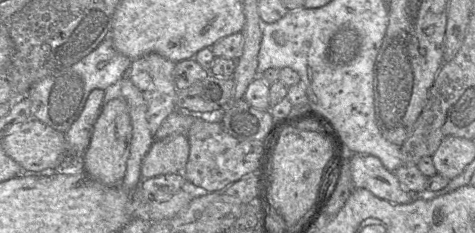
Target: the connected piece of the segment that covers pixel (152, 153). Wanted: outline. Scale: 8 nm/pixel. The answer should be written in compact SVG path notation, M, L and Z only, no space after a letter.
M173 134L162 140L155 140L142 161L142 179L164 174L183 174L189 150L185 135Z

